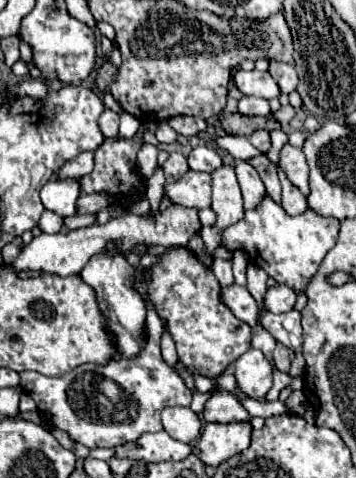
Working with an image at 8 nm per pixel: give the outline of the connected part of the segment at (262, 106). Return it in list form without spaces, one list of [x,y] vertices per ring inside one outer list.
[[[243,97],[239,101],[239,113],[247,115],[247,117],[255,117],[255,115],[269,115],[269,101],[267,99],[259,99],[259,97]]]

